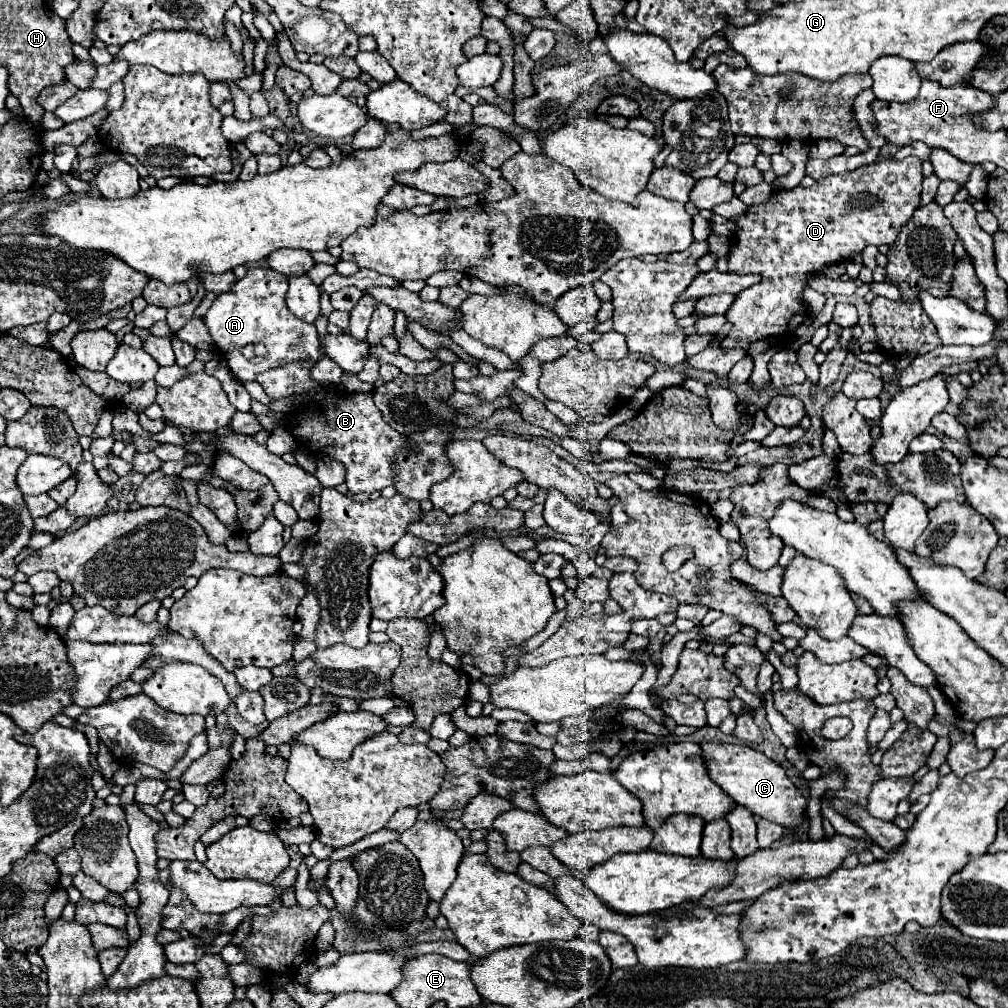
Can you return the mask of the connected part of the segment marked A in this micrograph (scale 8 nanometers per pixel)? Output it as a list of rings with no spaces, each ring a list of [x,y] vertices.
[[[251,268],[233,290],[219,294],[205,314],[205,324],[231,372],[241,382],[253,382],[257,374],[291,362],[317,364],[323,354],[313,324],[297,320],[285,306],[287,276],[271,268]]]

